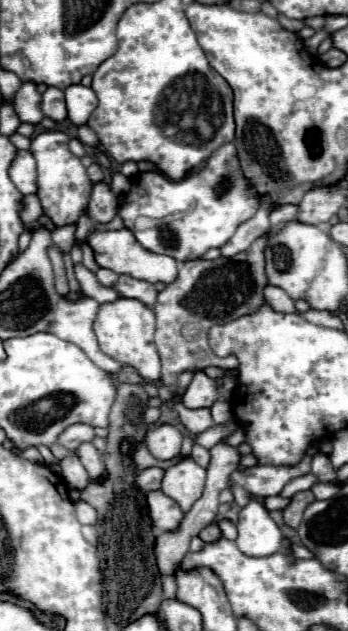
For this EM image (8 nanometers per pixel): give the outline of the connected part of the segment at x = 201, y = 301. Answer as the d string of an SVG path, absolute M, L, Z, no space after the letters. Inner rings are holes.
M267 236L255 240L245 252L239 252L231 258L215 258L215 260L189 260L181 262L181 272L177 284L169 284L165 290L159 292L155 314L157 314L157 330L155 330L155 344L161 352L163 374L161 382L165 386L173 386L177 376L185 370L197 370L207 366L219 368L237 368L237 358L227 356L219 358L207 344L207 330L213 324L225 324L239 316L255 312L263 302L263 288L267 286L265 276L265 260L263 260L263 246ZM185 324L199 324L201 332L197 338L189 340L181 334Z

